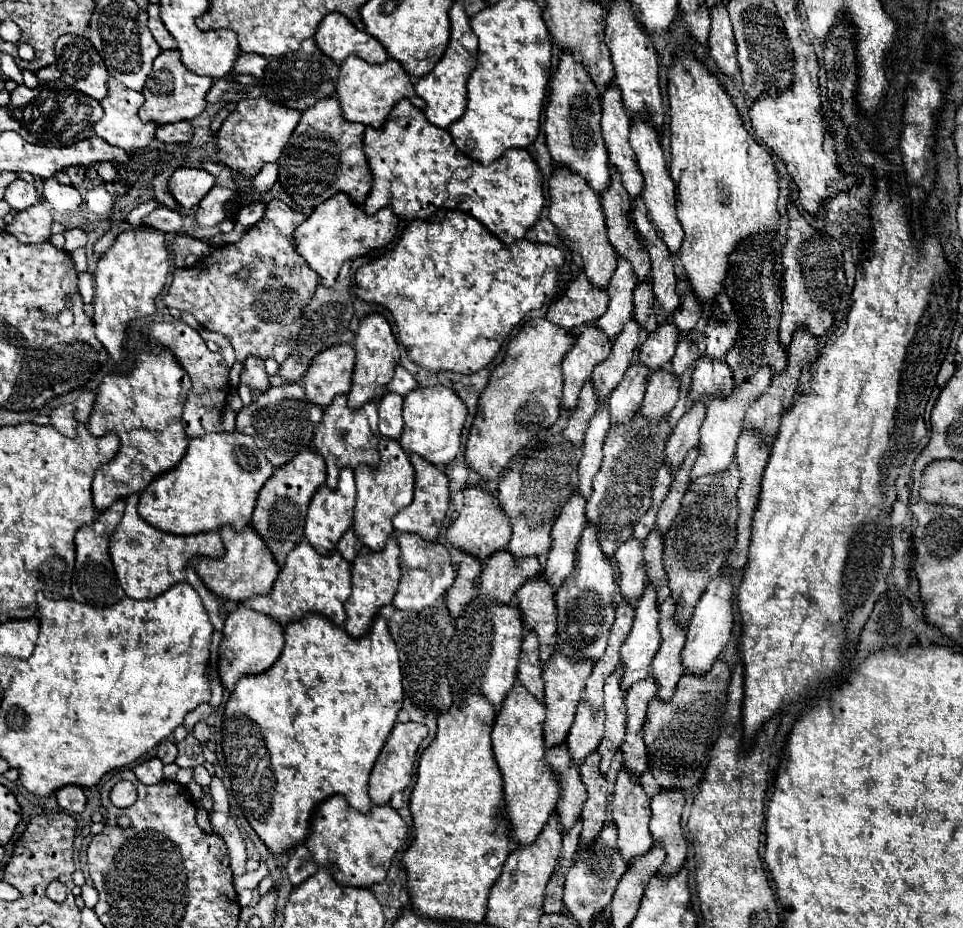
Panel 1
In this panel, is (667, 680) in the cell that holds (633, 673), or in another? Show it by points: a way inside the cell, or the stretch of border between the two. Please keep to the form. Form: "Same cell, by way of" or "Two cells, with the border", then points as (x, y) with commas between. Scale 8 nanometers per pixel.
Two cells, with the border (651, 675), (652, 662), (655, 658), (655, 655), (657, 654), (657, 651), (659, 650), (659, 647), (661, 646), (662, 641), (659, 629), (660, 604)

